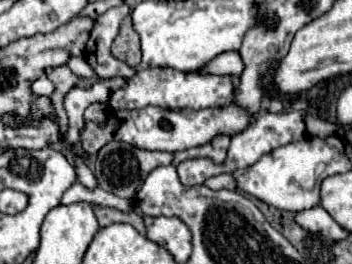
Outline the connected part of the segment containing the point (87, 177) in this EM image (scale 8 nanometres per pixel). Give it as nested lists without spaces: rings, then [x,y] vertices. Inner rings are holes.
[[[74,156],[74,164],[76,164],[76,174],[78,174],[78,182],[82,184],[82,186],[86,186],[88,190],[94,190],[96,186],[98,186],[98,182],[96,182],[96,178],[94,178],[94,174],[92,174],[92,170],[84,164],[84,160],[80,158],[80,156]]]

